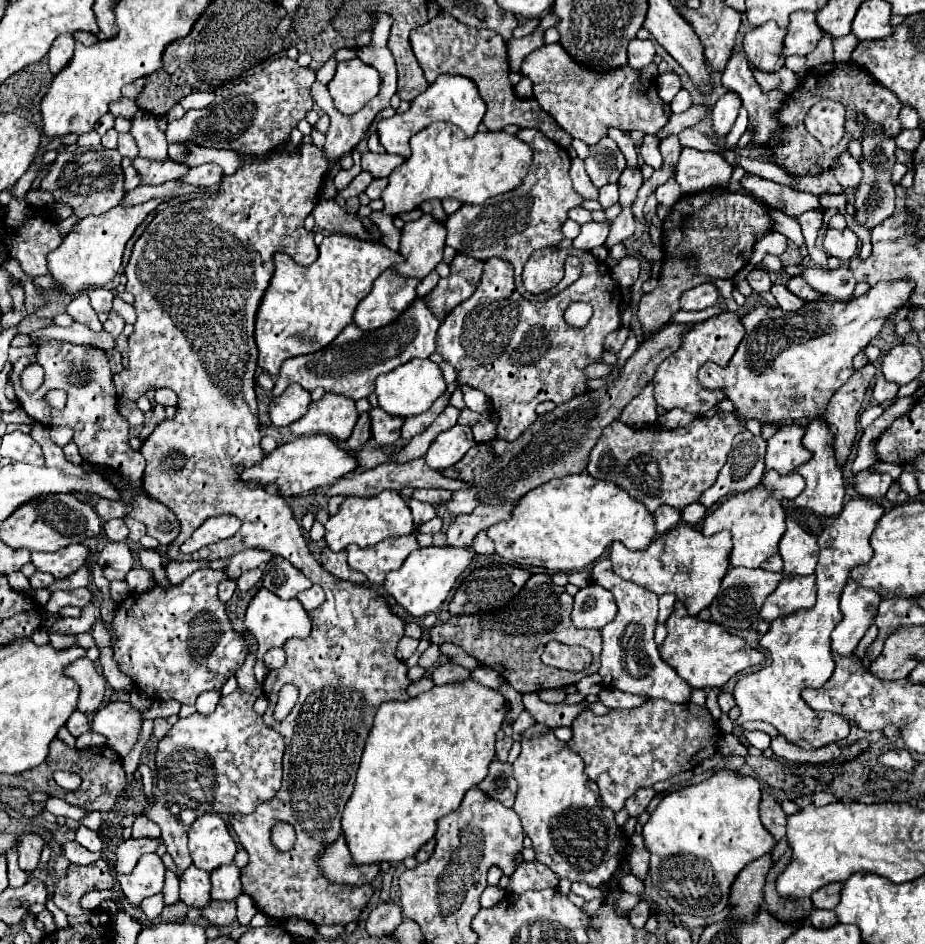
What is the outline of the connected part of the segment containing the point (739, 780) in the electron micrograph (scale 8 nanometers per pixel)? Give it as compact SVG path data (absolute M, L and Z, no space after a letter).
M716 771L710 779L698 785L680 787L660 801L642 833L646 847L652 853L650 883L666 899L674 913L690 913L700 917L720 913L728 905L730 887L742 867L754 859L760 859L762 855L768 855L776 847L776 839L762 827L758 817L758 803L760 783L752 777L740 777L736 771Z

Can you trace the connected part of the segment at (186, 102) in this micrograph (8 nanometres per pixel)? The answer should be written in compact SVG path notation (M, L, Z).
M190 93L180 103L184 109L202 109L214 101L214 93Z

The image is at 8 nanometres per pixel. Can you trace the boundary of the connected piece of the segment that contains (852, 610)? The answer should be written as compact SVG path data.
M848 579L846 587L840 595L840 611L842 621L832 631L832 649L850 655L868 627L874 623L876 609L880 603L880 595L874 595L874 591L862 587L860 583Z

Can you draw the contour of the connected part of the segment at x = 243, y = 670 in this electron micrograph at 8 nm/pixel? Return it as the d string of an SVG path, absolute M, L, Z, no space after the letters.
M250 653L246 657L246 661L242 663L242 667L236 671L236 679L238 679L238 687L242 687L244 691L252 691L258 687L258 681L254 679L254 673L252 673L252 667L256 663L256 653Z

